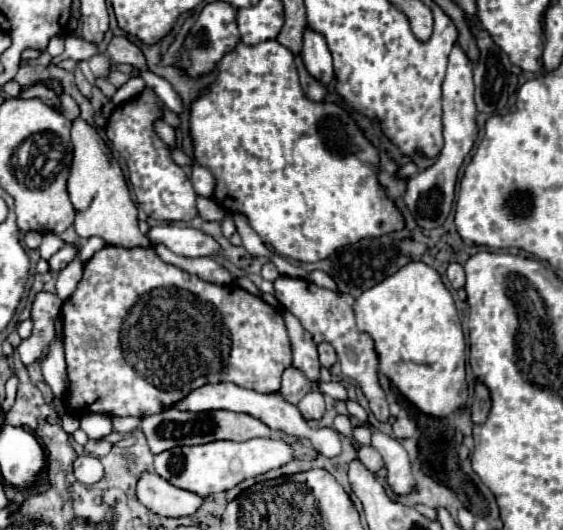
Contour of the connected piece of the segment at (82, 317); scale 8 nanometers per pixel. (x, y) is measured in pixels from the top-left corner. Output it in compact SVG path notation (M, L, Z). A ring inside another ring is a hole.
M102 247L84 263L84 275L76 291L64 301L60 315L68 365L64 405L76 419L90 413L148 417L168 409L190 391L220 381L258 393L276 393L280 389L280 375L292 365L288 331L282 315L274 307L240 289L236 283L206 283L180 267L168 265L154 253L154 247Z

